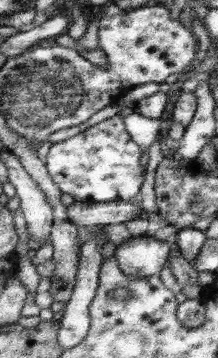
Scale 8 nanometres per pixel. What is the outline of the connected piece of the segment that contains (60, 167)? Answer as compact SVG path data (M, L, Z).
M116 114L79 135L54 143L47 154L46 167L58 188L79 203L131 202L138 200L146 172L140 152L127 133L124 117Z

